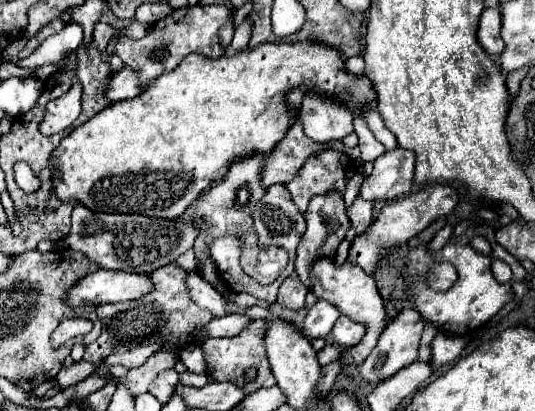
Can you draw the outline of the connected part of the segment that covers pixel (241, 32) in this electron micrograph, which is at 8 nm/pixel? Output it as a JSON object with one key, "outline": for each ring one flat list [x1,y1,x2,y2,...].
{"outline":[[246,17,243,22,234,30,231,46,234,52,242,52,248,46,251,37,252,22]]}

